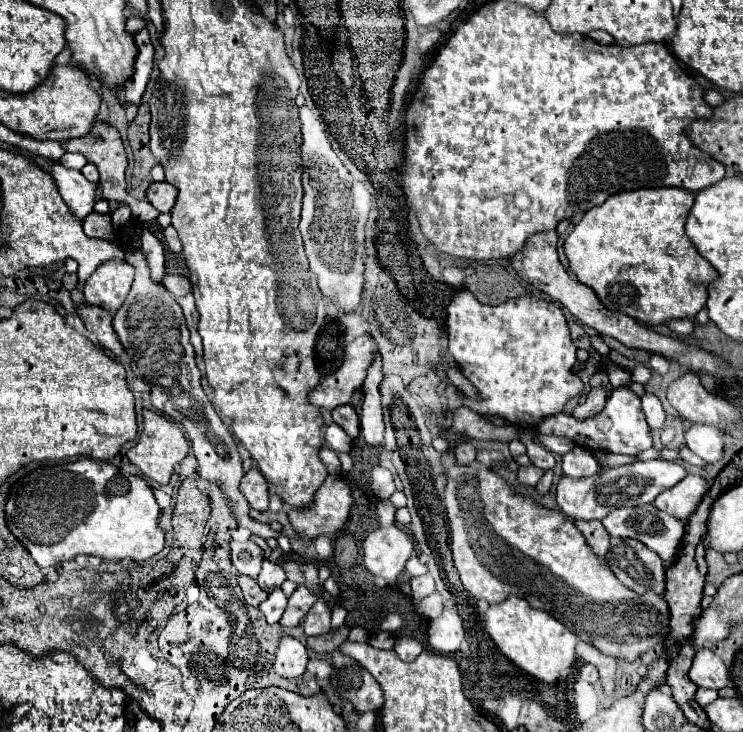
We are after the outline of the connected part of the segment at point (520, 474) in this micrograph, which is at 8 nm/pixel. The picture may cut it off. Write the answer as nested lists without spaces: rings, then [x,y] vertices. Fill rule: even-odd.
[[[535,465],[519,467],[519,471],[517,471],[517,481],[519,481],[519,485],[535,487],[543,475],[545,475],[545,471],[539,469],[539,467],[535,467]]]

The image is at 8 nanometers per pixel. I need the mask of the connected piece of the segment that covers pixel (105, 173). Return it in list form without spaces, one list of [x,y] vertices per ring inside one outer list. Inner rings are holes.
[[[95,123],[91,127],[91,131],[83,137],[77,139],[69,139],[63,143],[63,149],[67,153],[81,153],[85,155],[85,159],[89,163],[93,163],[99,169],[99,189],[101,189],[101,197],[107,201],[117,201],[127,204],[132,212],[132,218],[140,222],[156,220],[159,212],[146,200],[133,199],[132,196],[125,191],[125,169],[127,169],[127,157],[125,157],[125,147],[121,143],[121,137],[117,133],[117,129],[109,127],[107,123]]]

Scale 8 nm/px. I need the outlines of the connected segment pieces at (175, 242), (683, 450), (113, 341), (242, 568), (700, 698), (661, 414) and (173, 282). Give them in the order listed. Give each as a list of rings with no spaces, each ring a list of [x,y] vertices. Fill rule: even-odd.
[[[171,225],[163,231],[163,237],[165,237],[167,247],[169,247],[173,253],[179,253],[179,251],[181,251],[181,241],[179,241],[179,237],[177,237],[177,231],[175,231]]]
[[[683,445],[679,450],[679,455],[682,461],[688,462],[692,465],[705,467],[707,463],[702,460],[699,456],[695,455],[689,448]]]
[[[93,305],[81,307],[81,309],[77,309],[77,313],[81,315],[87,331],[95,333],[97,341],[99,341],[107,351],[111,351],[115,357],[121,357],[121,355],[123,355],[123,347],[121,347],[121,343],[119,343],[119,339],[117,339],[117,333],[115,333],[115,329],[111,327],[113,313],[101,309],[101,307],[93,307]]]
[[[251,539],[231,541],[231,561],[241,575],[249,575],[249,577],[257,579],[263,559],[265,559],[263,549],[257,543],[253,543]]]
[[[699,689],[699,691],[695,693],[695,701],[697,701],[701,707],[713,703],[717,697],[719,697],[719,695],[717,695],[717,691],[713,691],[713,689]]]
[[[645,393],[643,399],[643,411],[647,415],[647,423],[649,423],[649,429],[651,431],[657,431],[657,429],[663,429],[665,427],[665,411],[661,407],[661,401],[655,397],[655,395],[649,395]]]
[[[165,275],[163,285],[167,287],[167,291],[171,291],[175,297],[185,297],[187,293],[191,293],[191,281],[187,277],[181,275]]]

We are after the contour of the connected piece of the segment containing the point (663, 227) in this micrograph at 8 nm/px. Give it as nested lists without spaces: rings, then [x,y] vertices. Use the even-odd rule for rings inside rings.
[[[679,187],[627,191],[609,197],[601,207],[589,209],[565,239],[565,255],[579,283],[591,287],[609,311],[621,311],[647,325],[695,317],[707,301],[707,285],[717,279],[717,269],[705,261],[685,235],[685,219],[695,195]]]

